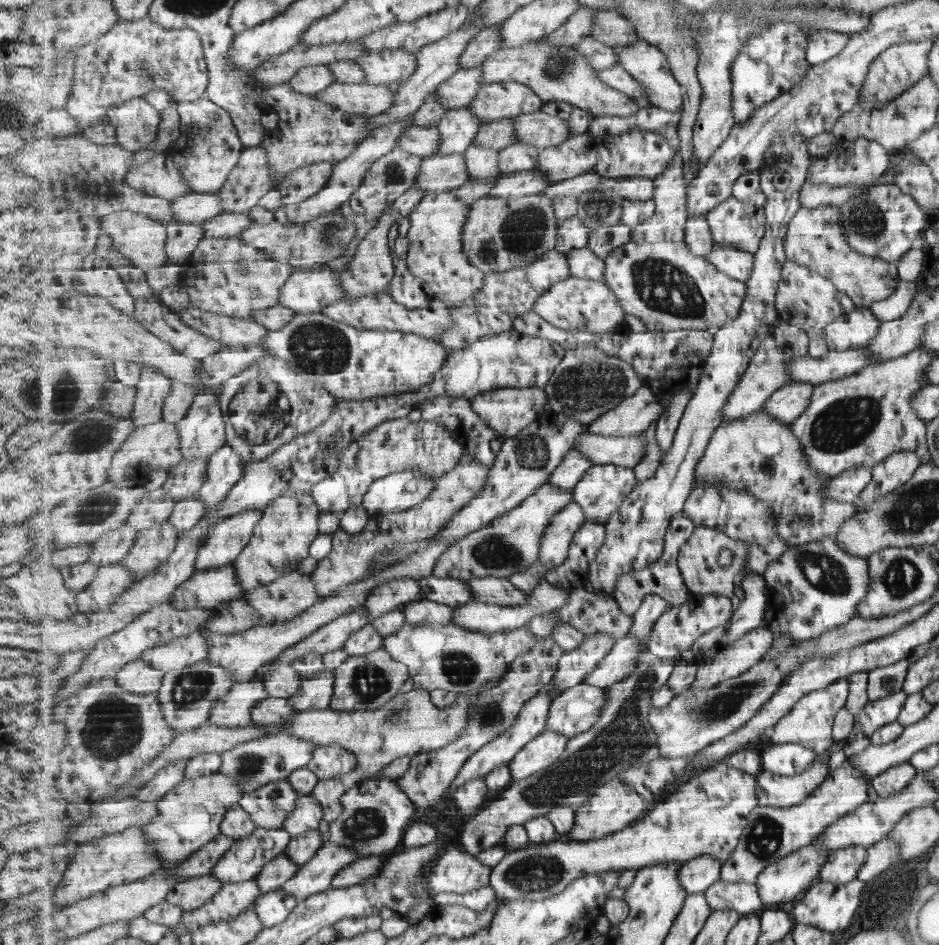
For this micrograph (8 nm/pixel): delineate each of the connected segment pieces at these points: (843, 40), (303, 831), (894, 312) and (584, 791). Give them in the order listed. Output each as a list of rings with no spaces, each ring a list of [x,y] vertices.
[[[819,29],[808,35],[808,61],[812,65],[827,62],[838,55],[849,42],[851,36]]]
[[[311,795],[299,796],[297,809],[284,822],[284,829],[291,833],[293,839],[305,836],[310,830],[319,828],[324,820],[325,809],[321,803]]]
[[[899,281],[893,294],[881,302],[872,304],[873,316],[877,316],[877,320],[881,320],[882,323],[898,320],[909,309],[914,292],[916,292],[914,281]]]
[[[657,594],[644,597],[642,605],[634,614],[630,632],[642,642],[639,665],[629,679],[607,688],[608,702],[602,710],[599,723],[588,732],[569,739],[564,754],[547,770],[536,772],[525,780],[513,781],[509,788],[492,797],[485,808],[465,821],[460,836],[461,848],[477,856],[486,848],[500,846],[513,825],[524,825],[528,820],[545,817],[557,807],[577,808],[595,796],[600,786],[611,782],[624,770],[665,757],[660,753],[658,735],[650,722],[650,712],[653,696],[669,683],[675,667],[673,664],[661,664],[661,658],[649,653],[646,644],[655,623],[670,607],[669,602]]]

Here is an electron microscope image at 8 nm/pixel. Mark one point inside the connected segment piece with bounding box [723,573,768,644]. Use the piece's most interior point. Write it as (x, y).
(750, 614)

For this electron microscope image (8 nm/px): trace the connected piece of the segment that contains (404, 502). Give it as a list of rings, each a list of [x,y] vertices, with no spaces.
[[[397,472],[376,480],[362,505],[371,515],[411,510],[432,495],[436,483],[431,477],[416,472]]]

